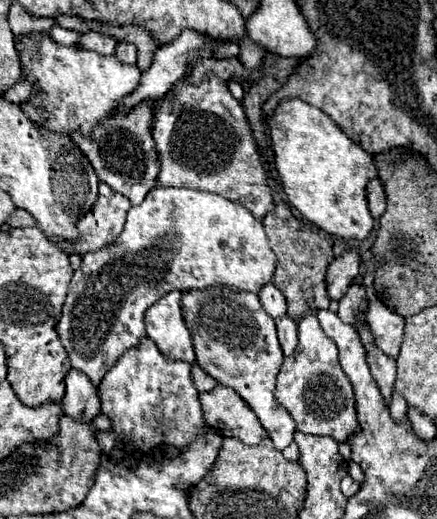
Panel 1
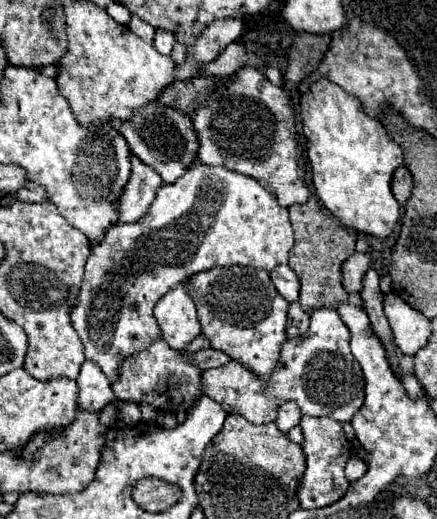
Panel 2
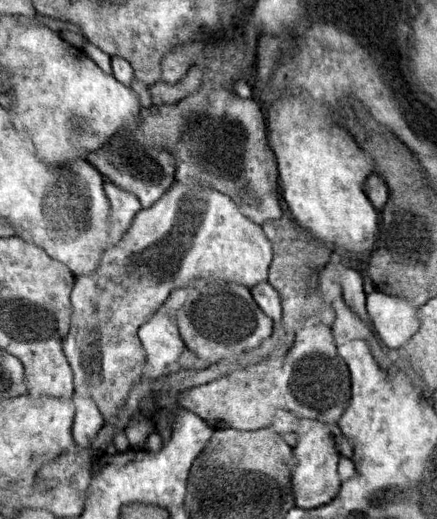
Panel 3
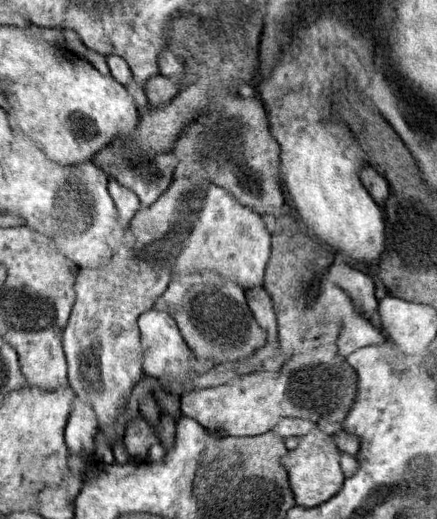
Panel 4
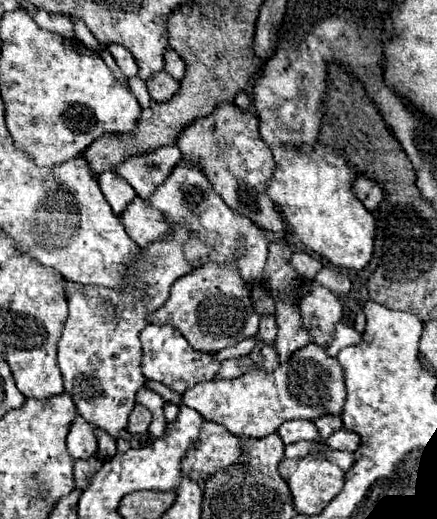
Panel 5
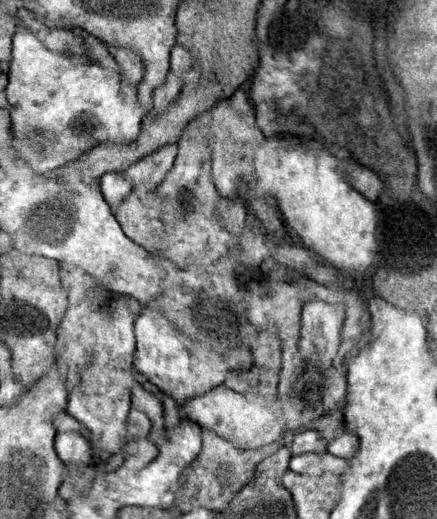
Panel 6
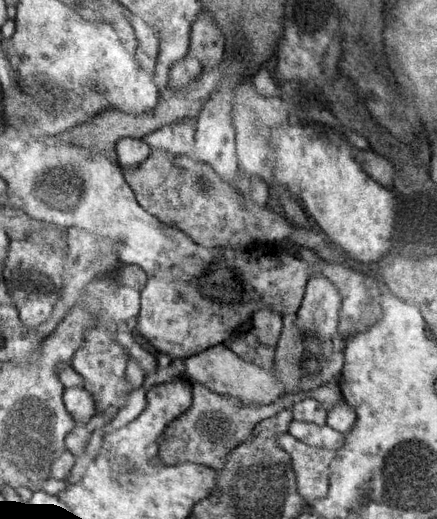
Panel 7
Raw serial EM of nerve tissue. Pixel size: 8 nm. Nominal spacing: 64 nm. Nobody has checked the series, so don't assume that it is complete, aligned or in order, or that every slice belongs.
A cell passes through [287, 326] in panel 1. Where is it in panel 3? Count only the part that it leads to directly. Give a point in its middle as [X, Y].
[279, 343]

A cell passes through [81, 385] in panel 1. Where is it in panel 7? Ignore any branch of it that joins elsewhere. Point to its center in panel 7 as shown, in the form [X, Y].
[78, 402]

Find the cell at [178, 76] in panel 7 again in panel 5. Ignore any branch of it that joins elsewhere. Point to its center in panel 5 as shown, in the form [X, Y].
[163, 86]

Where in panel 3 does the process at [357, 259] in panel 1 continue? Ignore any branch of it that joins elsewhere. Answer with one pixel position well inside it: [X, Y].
[329, 284]

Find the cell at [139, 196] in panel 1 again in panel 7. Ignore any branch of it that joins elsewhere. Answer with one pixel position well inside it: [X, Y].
[179, 139]

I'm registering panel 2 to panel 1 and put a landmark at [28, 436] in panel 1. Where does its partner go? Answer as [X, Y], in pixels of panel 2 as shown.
[42, 416]

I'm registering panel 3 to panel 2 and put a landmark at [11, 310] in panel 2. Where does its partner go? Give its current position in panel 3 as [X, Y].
[3, 342]

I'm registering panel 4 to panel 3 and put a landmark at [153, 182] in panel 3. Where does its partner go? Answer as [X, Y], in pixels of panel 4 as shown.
[151, 184]

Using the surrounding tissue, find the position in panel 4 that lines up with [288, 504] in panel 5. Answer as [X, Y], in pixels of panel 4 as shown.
[288, 494]

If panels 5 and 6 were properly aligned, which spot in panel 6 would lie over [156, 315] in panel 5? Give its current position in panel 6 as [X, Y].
[148, 308]

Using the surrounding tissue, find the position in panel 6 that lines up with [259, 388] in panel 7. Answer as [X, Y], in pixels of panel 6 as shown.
[261, 428]

